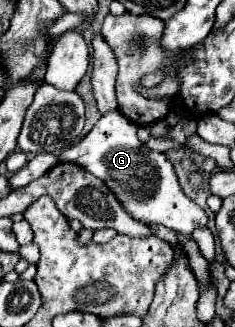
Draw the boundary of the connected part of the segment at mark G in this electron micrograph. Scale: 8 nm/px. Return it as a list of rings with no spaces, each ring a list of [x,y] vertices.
[[[119,110],[105,112],[93,130],[79,144],[65,150],[59,160],[79,164],[93,176],[105,180],[123,208],[143,224],[163,224],[183,236],[191,236],[195,228],[207,226],[207,212],[185,196],[171,162],[161,152],[145,148],[137,138],[137,126]]]

